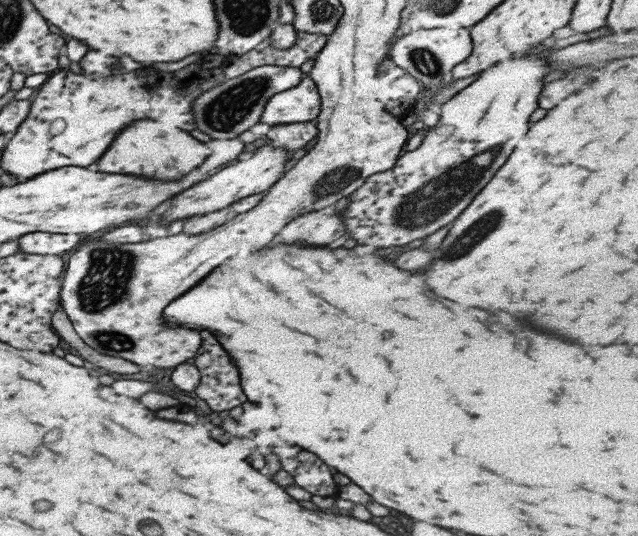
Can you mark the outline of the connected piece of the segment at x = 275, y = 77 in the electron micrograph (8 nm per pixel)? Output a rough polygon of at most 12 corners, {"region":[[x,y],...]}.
{"region":[[294,66],[248,70],[200,94],[197,126],[215,140],[260,122],[267,101],[305,76]]}

